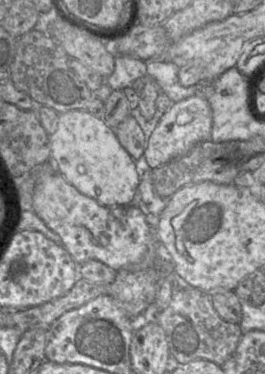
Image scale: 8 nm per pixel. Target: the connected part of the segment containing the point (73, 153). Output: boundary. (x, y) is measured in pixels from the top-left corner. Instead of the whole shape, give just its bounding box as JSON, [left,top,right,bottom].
[50,110,141,206]

